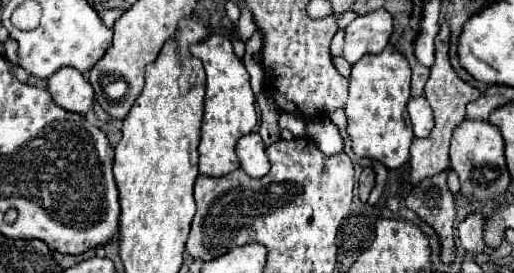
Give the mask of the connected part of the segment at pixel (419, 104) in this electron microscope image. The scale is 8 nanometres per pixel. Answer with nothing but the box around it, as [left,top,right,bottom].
[407,97,435,139]

